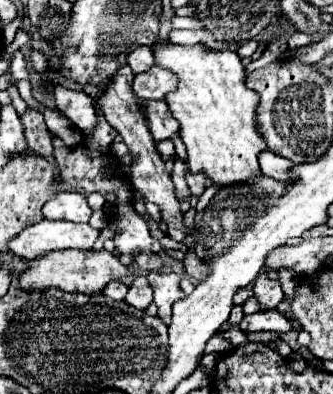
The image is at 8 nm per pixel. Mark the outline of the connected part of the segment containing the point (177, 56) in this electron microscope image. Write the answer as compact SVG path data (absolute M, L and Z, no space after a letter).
M172 41L154 43L154 63L172 71L178 77L178 87L166 95L166 105L170 107L172 117L180 123L180 137L186 145L188 165L192 173L204 171L212 183L232 185L250 179L252 175L260 175L258 153L266 149L262 135L256 131L256 105L258 95L244 85L244 65L236 51L214 51L206 45L174 45Z

